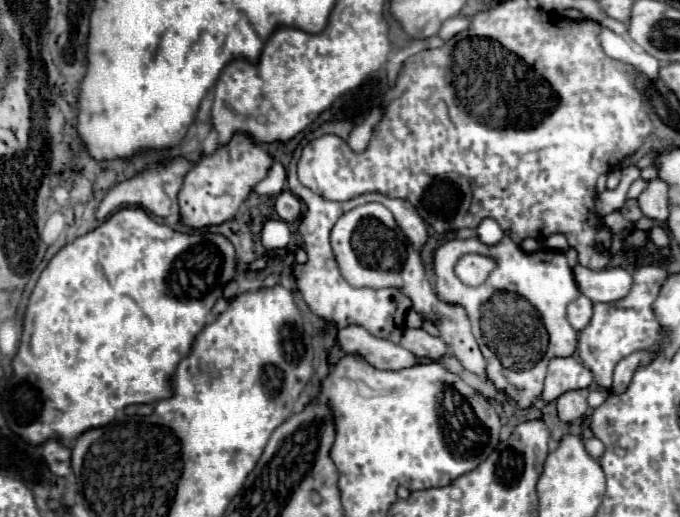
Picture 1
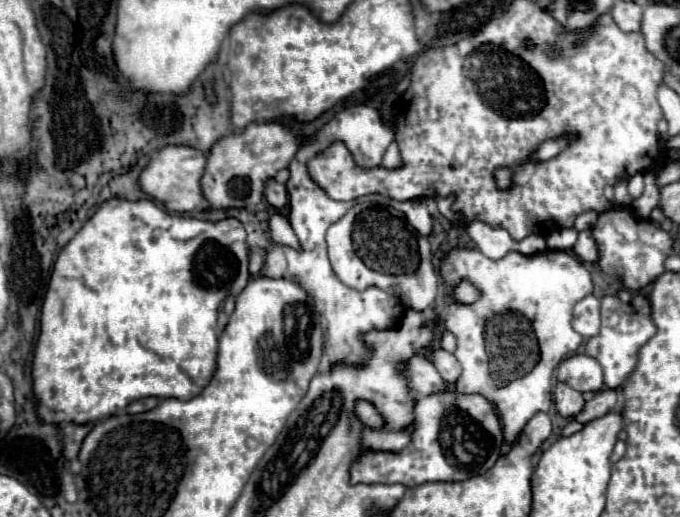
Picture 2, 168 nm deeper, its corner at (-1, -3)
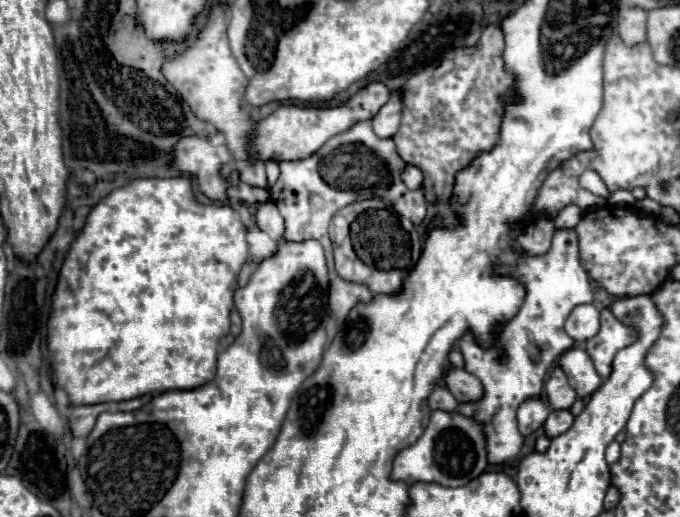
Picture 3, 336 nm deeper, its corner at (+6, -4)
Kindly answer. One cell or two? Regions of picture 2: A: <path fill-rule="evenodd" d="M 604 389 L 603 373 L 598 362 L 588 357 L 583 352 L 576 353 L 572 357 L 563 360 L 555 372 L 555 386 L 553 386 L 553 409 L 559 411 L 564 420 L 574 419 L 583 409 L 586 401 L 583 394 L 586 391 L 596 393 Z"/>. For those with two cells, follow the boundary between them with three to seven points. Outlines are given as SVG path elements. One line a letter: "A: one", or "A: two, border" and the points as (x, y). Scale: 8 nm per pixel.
A: two, border (555, 382), (564, 382), (582, 394)

